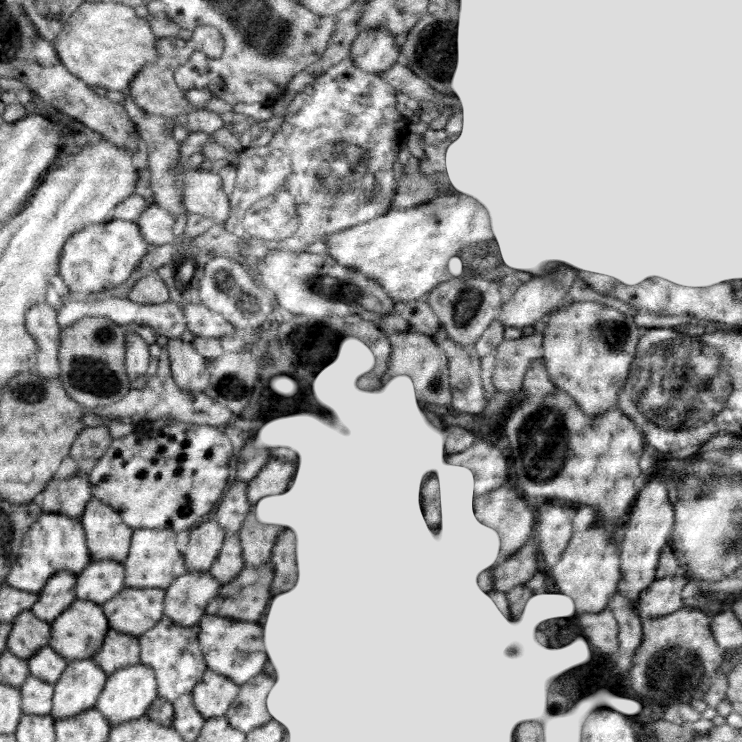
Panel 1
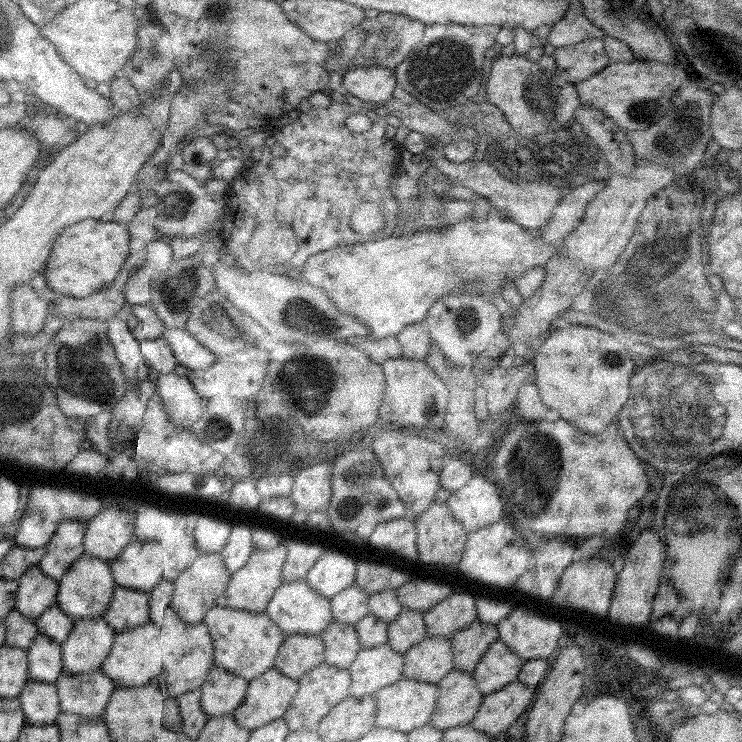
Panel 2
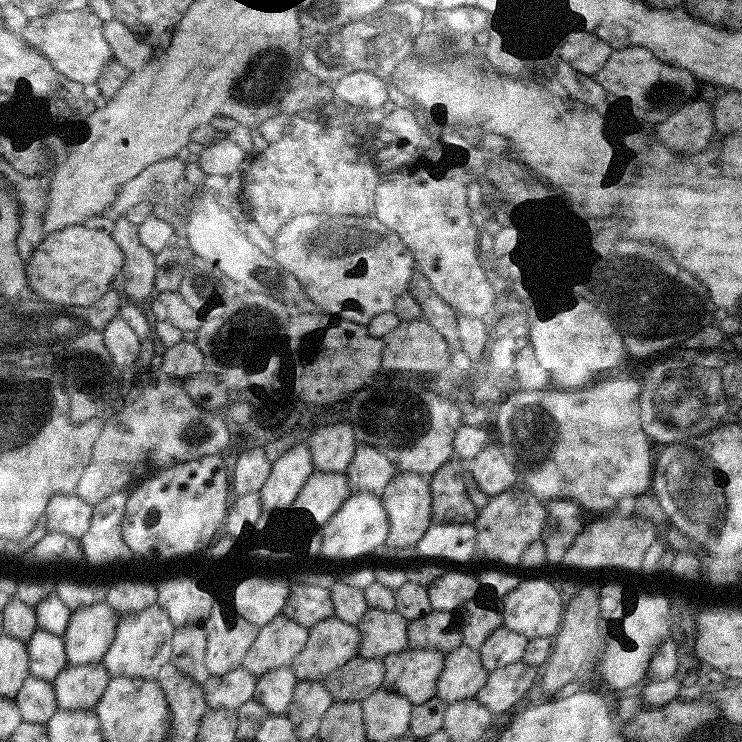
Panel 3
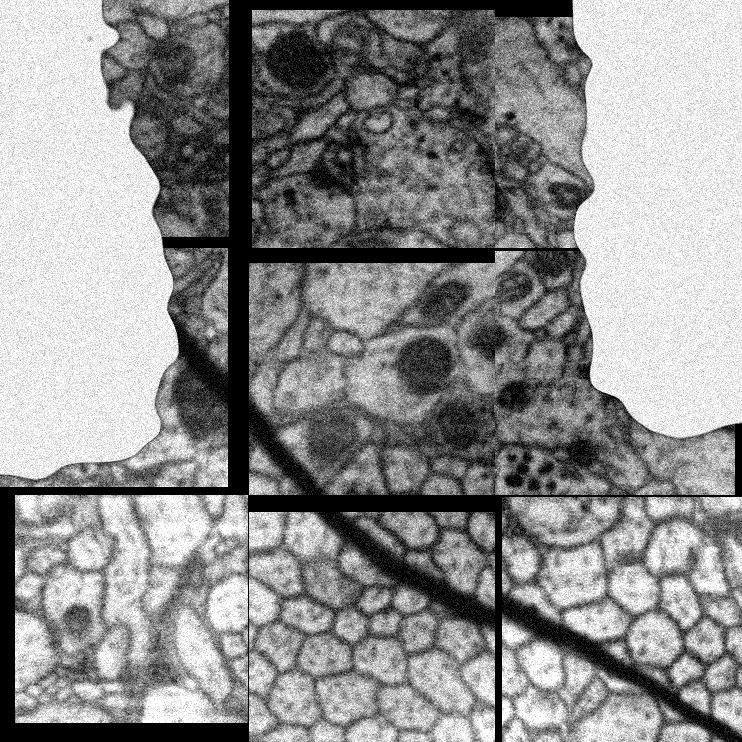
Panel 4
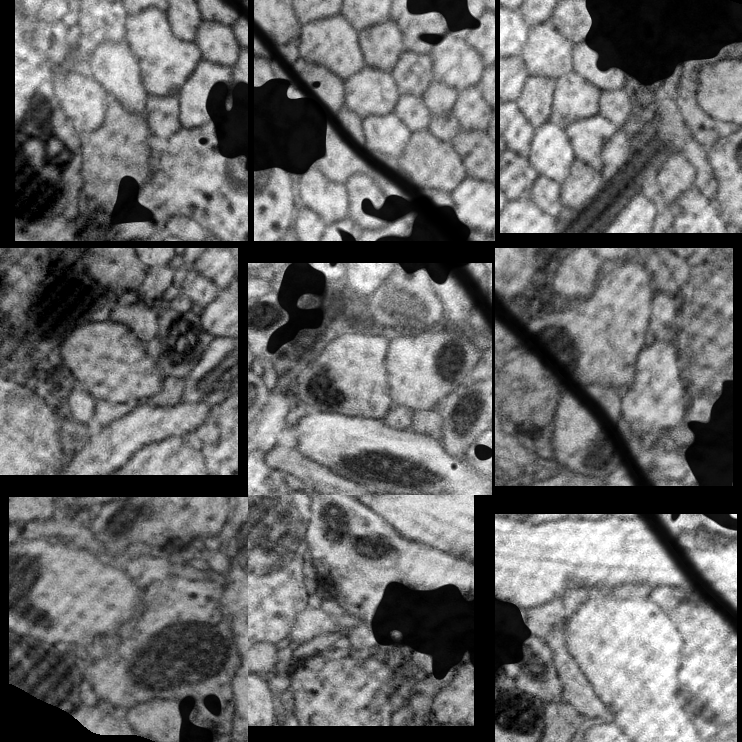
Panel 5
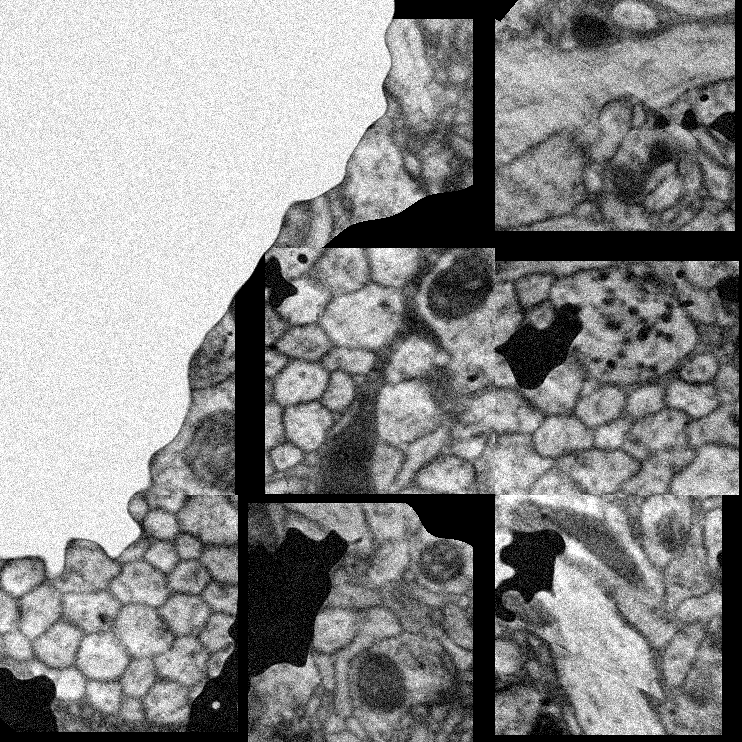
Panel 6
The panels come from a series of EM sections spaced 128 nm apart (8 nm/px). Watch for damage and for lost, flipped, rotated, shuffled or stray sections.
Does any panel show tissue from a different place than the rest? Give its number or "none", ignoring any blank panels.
none

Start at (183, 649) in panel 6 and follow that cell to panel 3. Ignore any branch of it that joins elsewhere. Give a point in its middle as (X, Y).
(461, 677)

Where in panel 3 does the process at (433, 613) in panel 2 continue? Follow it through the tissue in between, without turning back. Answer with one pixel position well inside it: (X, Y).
(445, 593)

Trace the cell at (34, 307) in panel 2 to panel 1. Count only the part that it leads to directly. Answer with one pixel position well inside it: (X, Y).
(41, 320)

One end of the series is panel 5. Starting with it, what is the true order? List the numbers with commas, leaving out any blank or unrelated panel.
5, 6, 1, 2, 4, 3

